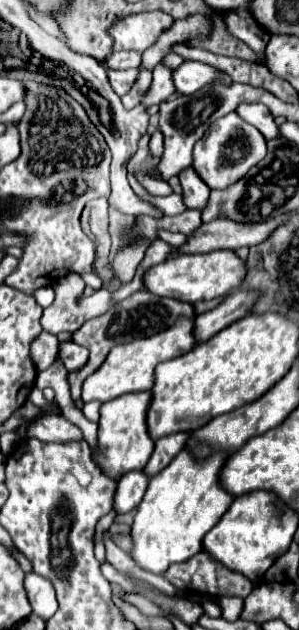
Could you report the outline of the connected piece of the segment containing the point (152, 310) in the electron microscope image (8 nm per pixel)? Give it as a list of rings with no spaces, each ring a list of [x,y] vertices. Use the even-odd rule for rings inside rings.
[[[137,291],[133,293],[131,297],[119,301],[111,311],[107,311],[107,315],[101,315],[101,317],[95,317],[95,319],[89,319],[87,323],[83,323],[75,333],[73,333],[73,341],[87,347],[89,349],[89,361],[77,369],[77,371],[71,371],[67,375],[67,381],[71,385],[71,397],[73,399],[79,399],[81,395],[81,385],[85,381],[85,377],[89,377],[93,371],[97,371],[101,367],[101,363],[105,361],[107,353],[119,345],[119,343],[127,343],[127,341],[133,341],[133,339],[141,339],[141,337],[149,337],[149,335],[155,335],[155,333],[161,333],[165,329],[169,329],[179,317],[187,317],[187,319],[193,319],[195,317],[195,309],[191,303],[183,303],[183,301],[177,301],[177,299],[167,299],[167,297],[155,297],[147,291]]]

